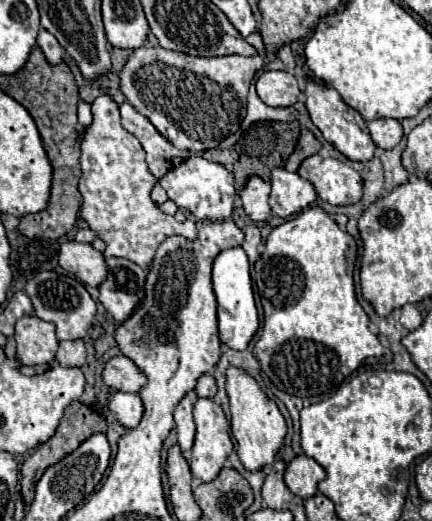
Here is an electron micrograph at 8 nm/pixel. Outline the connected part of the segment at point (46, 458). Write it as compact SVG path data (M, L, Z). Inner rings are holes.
M71 402L71 404L67 406L67 412L63 414L63 420L61 420L61 424L59 424L55 436L51 436L51 440L47 440L47 442L41 444L39 448L35 448L35 450L25 458L25 462L23 462L23 466L21 466L21 494L23 494L25 504L31 504L31 502L33 502L35 484L39 482L39 476L43 476L43 472L45 472L51 464L59 462L65 454L73 452L73 450L75 450L83 440L87 440L91 434L97 434L97 432L105 434L105 430L107 430L107 424L105 424L105 420L101 418L101 414L99 414L97 410L93 410L91 406L81 404L81 402Z

